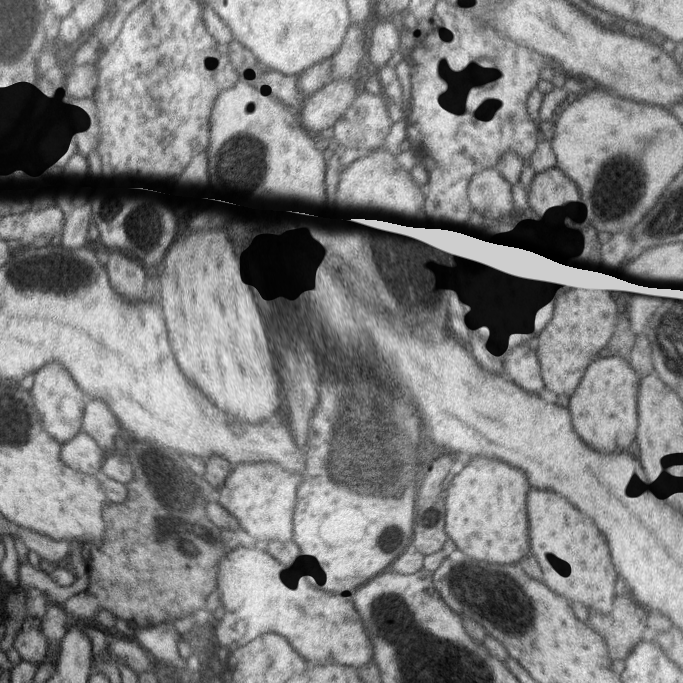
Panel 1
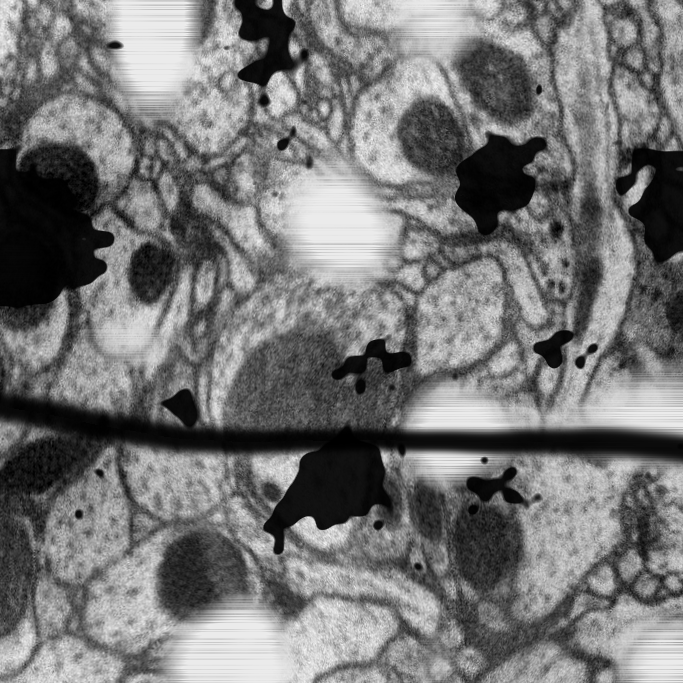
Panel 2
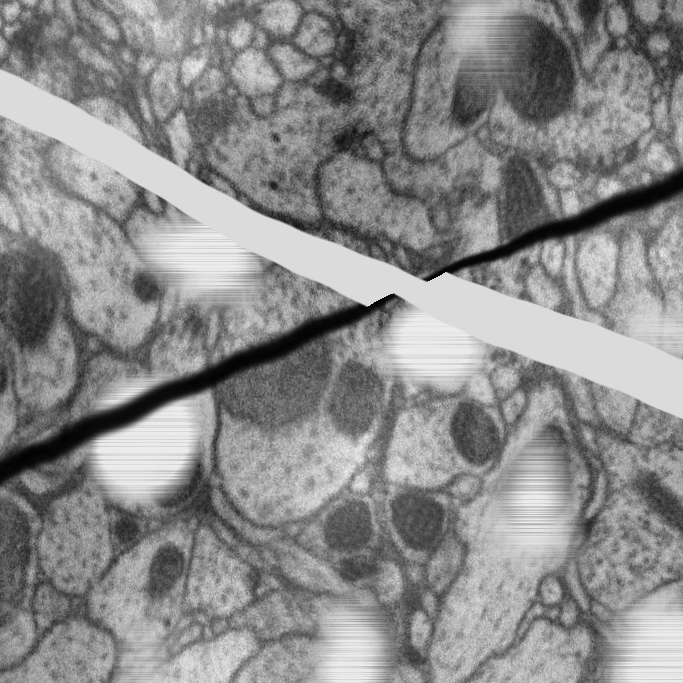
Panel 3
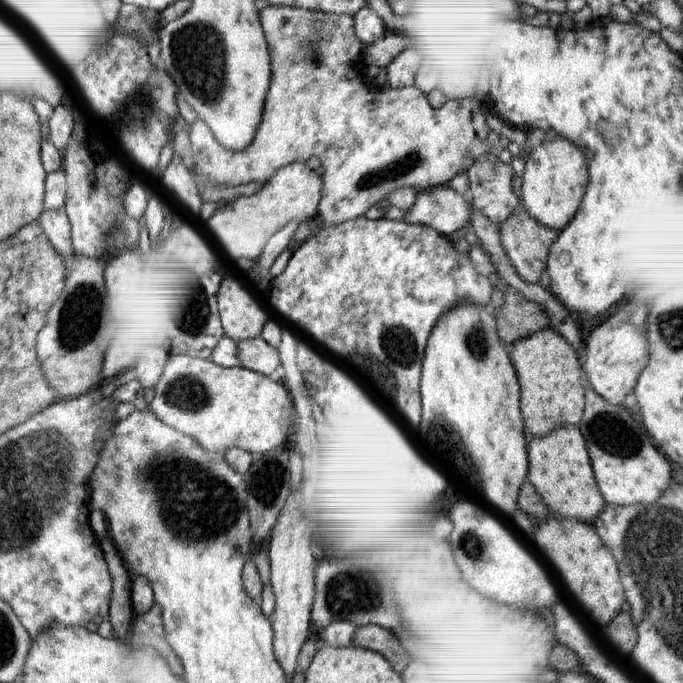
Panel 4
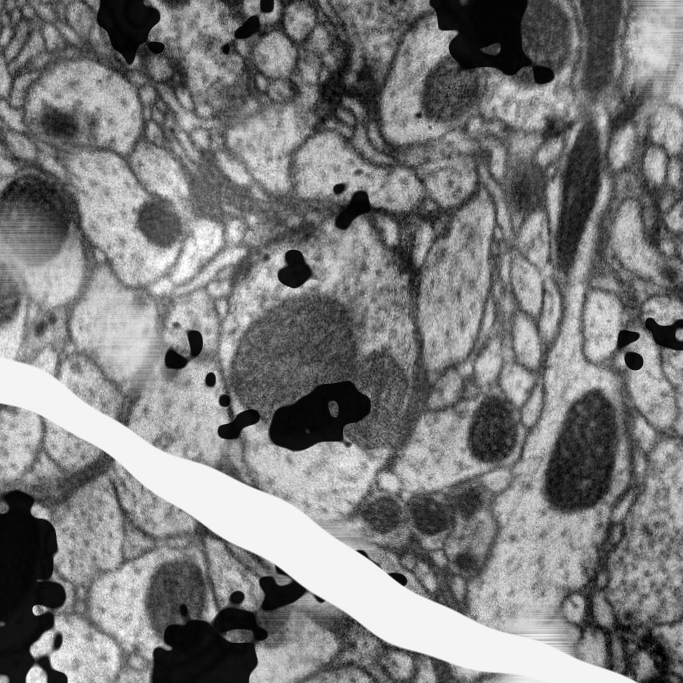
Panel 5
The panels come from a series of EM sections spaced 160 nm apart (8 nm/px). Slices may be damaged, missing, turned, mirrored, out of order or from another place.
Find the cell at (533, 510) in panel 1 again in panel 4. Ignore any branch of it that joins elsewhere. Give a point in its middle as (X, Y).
(577, 577)

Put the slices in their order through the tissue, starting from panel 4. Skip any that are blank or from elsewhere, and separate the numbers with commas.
4, 3, 5, 2, 1

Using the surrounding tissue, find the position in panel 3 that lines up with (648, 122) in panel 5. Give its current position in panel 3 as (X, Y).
(645, 155)

